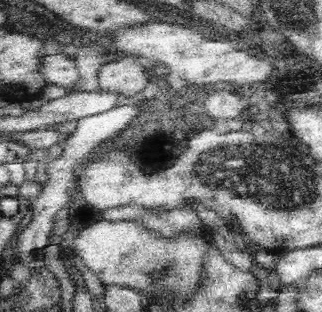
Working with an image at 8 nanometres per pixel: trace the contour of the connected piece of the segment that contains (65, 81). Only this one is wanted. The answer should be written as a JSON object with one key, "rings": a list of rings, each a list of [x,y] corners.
{"rings":[[[62,53],[41,56],[37,61],[37,72],[45,85],[55,87],[71,87],[79,79],[76,60]]]}

